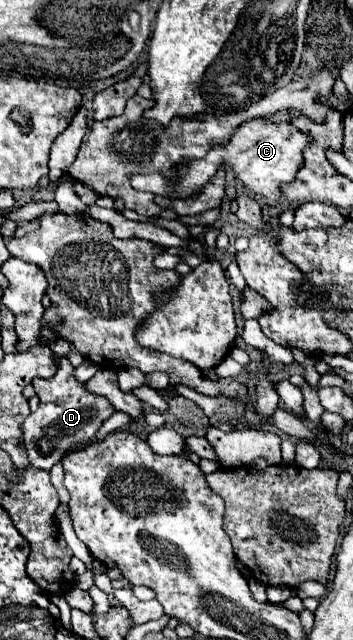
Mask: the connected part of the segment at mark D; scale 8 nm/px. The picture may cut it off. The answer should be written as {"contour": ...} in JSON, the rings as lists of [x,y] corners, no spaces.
{"contour":[[[62,358],[62,362],[58,362],[58,372],[52,378],[36,378],[32,382],[40,398],[40,408],[24,420],[22,434],[30,464],[46,472],[50,472],[50,468],[62,460],[62,456],[68,452],[68,446],[92,438],[102,422],[114,414],[114,406],[110,406],[106,398],[86,392],[82,384],[72,376],[72,370],[74,368],[68,358]]]}

